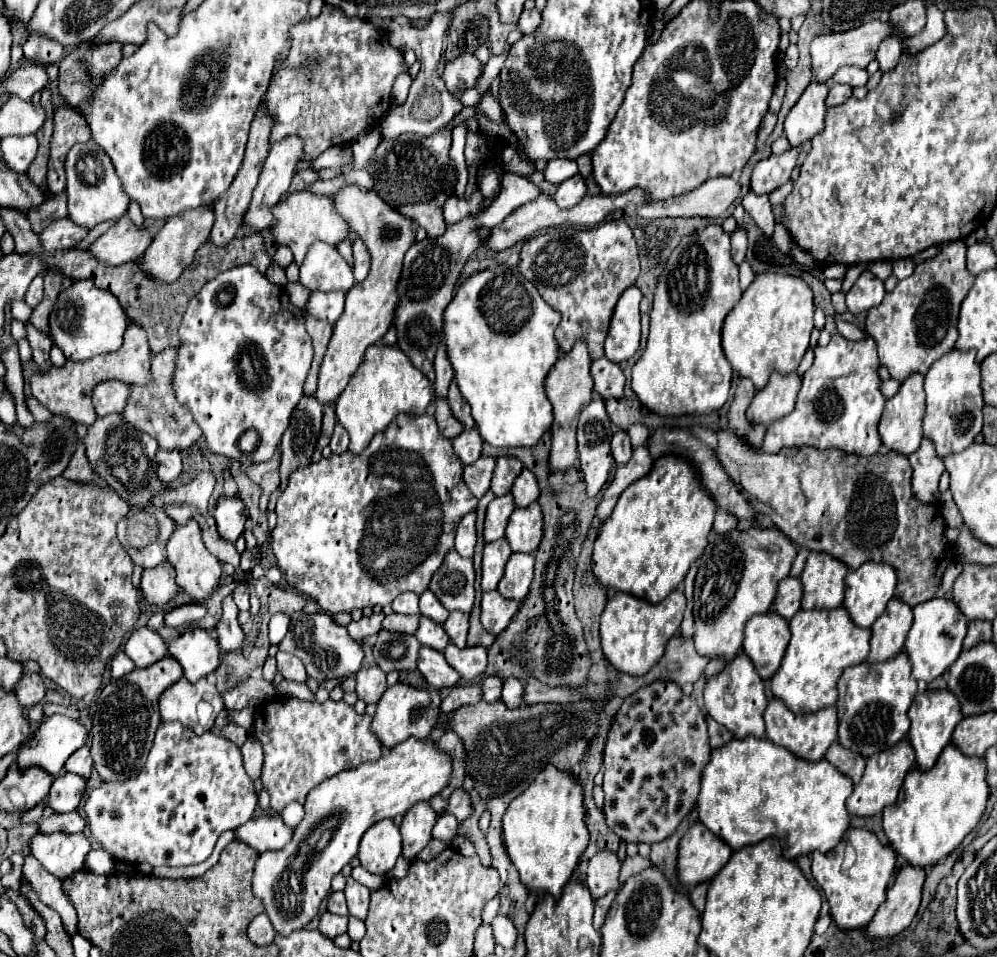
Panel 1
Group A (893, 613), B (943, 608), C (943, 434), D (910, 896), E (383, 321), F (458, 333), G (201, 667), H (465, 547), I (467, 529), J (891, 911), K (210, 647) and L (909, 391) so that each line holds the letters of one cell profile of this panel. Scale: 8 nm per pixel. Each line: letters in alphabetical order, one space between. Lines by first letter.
A
B
C
D J
E
F
G K
H I
L

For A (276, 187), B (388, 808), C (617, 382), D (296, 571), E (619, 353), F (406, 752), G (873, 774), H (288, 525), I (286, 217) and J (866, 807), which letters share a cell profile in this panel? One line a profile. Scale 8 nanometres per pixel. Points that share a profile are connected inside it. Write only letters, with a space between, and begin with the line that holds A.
A
B F
C
D H
E
G J
I

